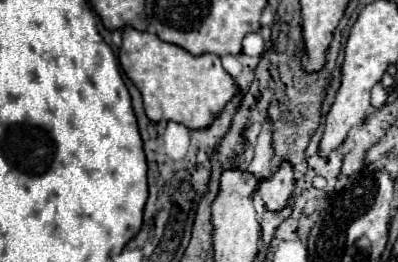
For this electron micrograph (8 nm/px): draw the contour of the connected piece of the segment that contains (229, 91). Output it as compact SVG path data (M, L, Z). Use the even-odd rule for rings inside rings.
M131 27L123 29L123 45L119 49L119 63L133 85L141 91L145 113L153 123L175 121L191 131L205 129L217 113L239 93L235 79L223 69L217 55L191 55L185 49L161 41L157 35L141 33Z

